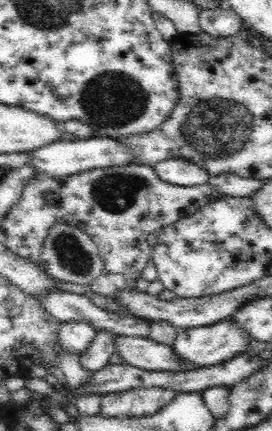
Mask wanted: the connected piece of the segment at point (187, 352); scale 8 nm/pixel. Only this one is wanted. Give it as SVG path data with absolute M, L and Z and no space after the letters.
M229 319L199 328L179 328L170 348L176 361L192 367L209 367L233 359L250 337Z

